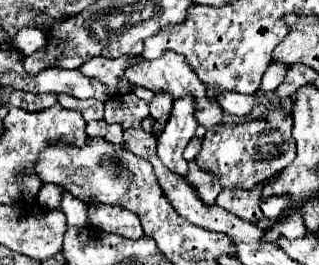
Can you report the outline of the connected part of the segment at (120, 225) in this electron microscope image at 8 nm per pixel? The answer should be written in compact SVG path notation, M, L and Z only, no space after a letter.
M87 205L89 223L101 231L139 239L143 235L139 217L119 205Z

